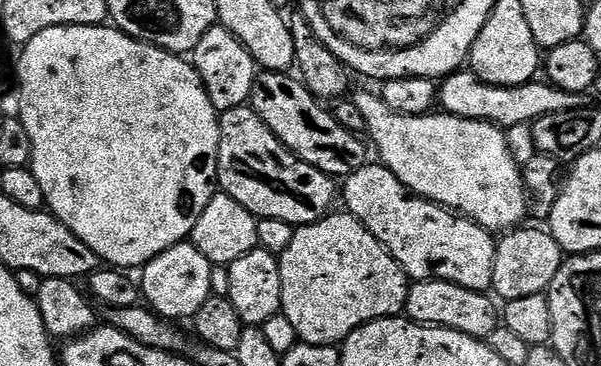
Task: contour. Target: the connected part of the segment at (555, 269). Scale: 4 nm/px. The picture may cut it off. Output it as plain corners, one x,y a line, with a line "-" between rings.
514,229
502,237
505,239
497,242
491,290
498,299
505,302
523,300
523,296
545,294
561,270
563,251
557,241
553,239
553,235
544,229
541,229
542,231
525,229

